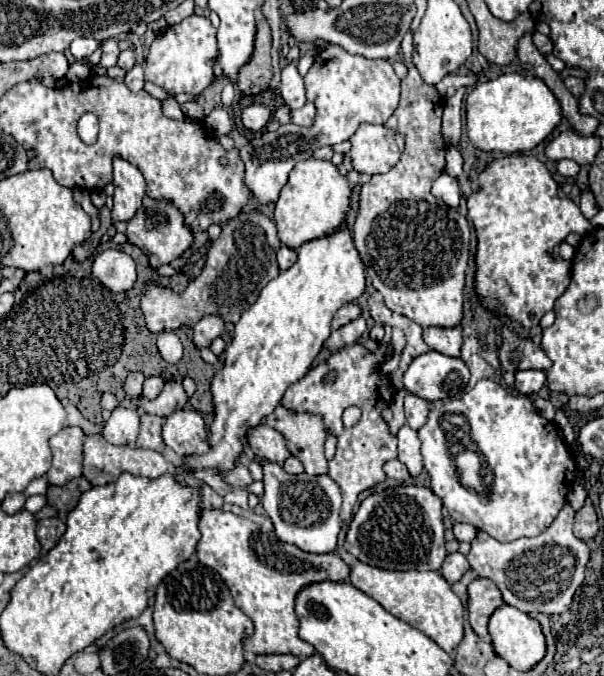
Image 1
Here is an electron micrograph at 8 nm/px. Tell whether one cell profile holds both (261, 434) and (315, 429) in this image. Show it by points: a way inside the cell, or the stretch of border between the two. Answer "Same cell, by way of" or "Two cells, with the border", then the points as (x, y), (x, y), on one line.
Two cells, with the border (264, 421), (265, 424), (268, 424), (283, 435), (283, 438), (286, 440), (287, 450), (292, 455)

